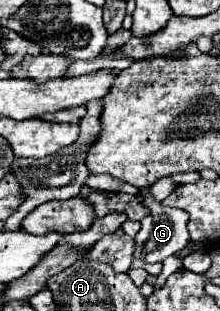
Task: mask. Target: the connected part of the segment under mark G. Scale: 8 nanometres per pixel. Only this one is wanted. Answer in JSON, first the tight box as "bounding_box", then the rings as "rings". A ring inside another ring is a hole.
{"bounding_box":[134,189,190,263],"rings":[[[142,189],[140,197],[142,197],[142,203],[150,209],[150,215],[140,221],[142,229],[140,229],[140,231],[136,233],[136,237],[134,237],[134,257],[136,257],[136,259],[142,259],[142,261],[146,261],[146,263],[160,263],[160,261],[164,261],[166,257],[170,257],[170,255],[182,251],[182,249],[188,245],[190,233],[188,233],[188,227],[186,227],[186,225],[188,225],[188,219],[190,219],[190,217],[188,217],[188,213],[182,211],[182,209],[172,209],[172,207],[160,205],[160,203],[150,195],[148,189]]]}

